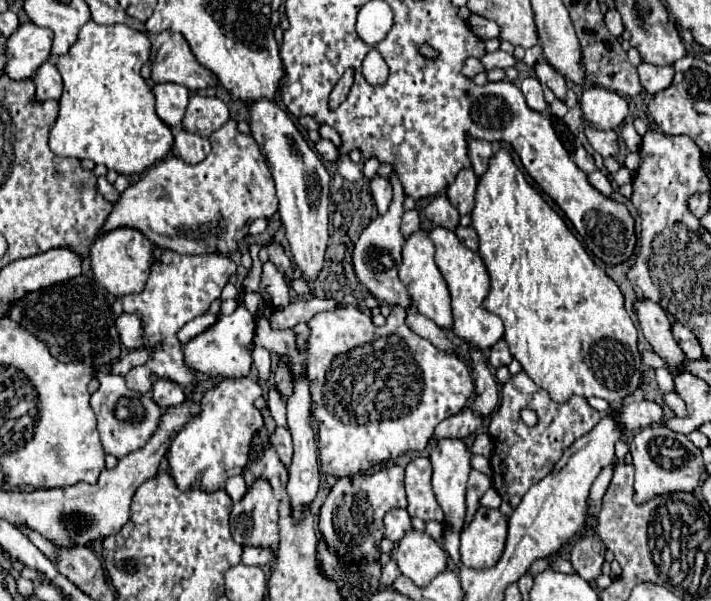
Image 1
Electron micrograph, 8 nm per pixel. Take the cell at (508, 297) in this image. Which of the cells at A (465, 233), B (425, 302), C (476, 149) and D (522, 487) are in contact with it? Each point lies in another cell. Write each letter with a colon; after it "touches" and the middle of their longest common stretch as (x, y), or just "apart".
A: touches (477, 236)
B: apart
C: touches (487, 163)
D: touches (548, 393)

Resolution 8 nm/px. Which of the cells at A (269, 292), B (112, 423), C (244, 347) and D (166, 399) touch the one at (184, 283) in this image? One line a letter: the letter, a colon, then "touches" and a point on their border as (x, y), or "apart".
A: apart
B: touches (132, 389)
C: touches (185, 360)
D: touches (173, 381)

